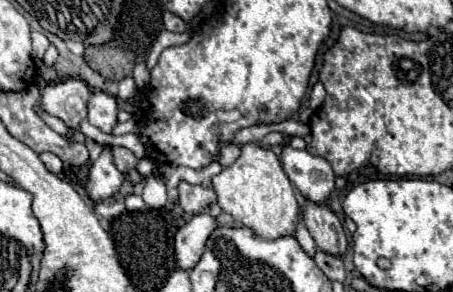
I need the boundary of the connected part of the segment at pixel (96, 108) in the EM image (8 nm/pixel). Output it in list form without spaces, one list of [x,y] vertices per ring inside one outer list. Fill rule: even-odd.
[[[93,91],[89,99],[89,123],[99,127],[103,133],[111,135],[117,125],[117,101],[113,95],[103,91]]]

